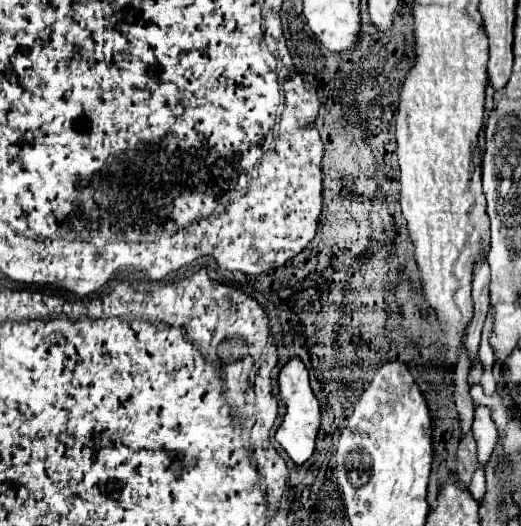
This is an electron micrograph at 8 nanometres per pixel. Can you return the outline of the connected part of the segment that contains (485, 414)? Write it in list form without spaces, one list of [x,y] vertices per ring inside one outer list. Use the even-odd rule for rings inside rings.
[[[476,406],[474,408],[474,424],[472,424],[472,432],[476,436],[478,442],[478,460],[484,466],[492,454],[494,442],[498,438],[498,430],[496,424],[492,422],[490,416],[490,408],[486,406]]]

